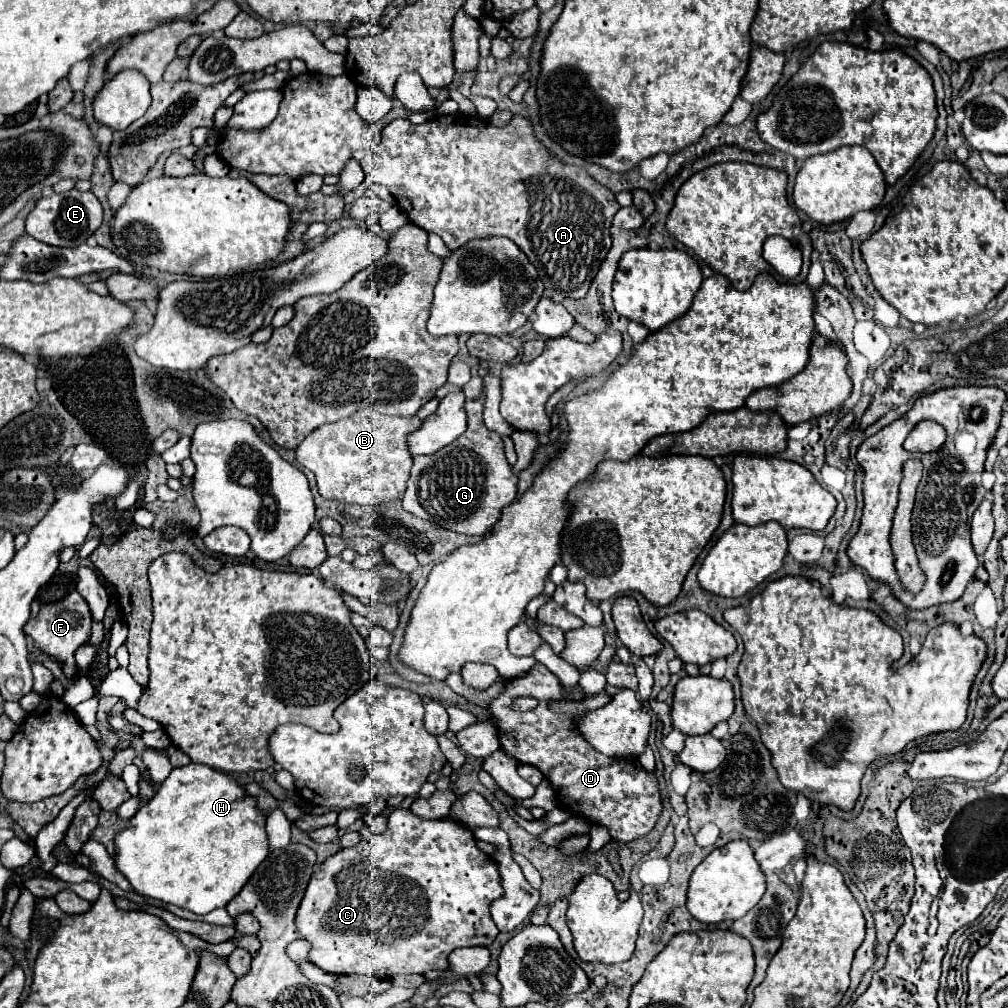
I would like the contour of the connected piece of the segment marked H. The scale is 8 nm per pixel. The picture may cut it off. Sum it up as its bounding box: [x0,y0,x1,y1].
[116,763,270,915]

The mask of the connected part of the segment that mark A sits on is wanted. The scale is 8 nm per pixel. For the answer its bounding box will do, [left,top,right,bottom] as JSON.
[372,113,620,299]

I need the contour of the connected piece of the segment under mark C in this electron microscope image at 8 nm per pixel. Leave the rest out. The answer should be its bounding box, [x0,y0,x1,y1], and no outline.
[296,809,500,979]

